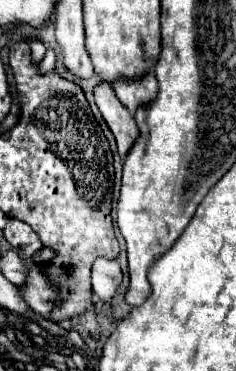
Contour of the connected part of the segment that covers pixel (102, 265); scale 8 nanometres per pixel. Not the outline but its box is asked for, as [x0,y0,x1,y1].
[91,258,123,304]

